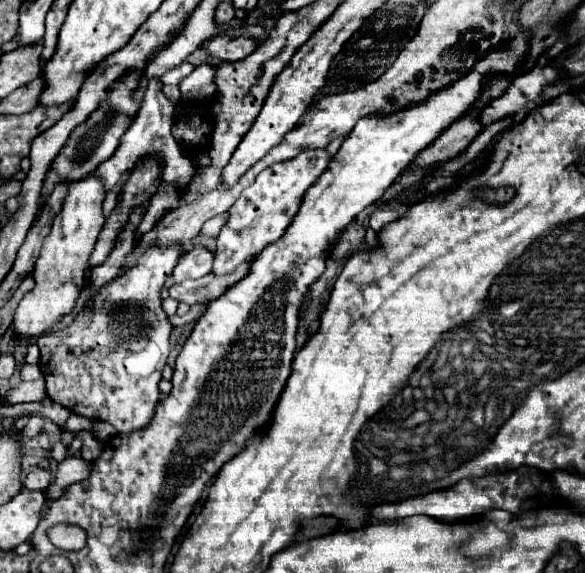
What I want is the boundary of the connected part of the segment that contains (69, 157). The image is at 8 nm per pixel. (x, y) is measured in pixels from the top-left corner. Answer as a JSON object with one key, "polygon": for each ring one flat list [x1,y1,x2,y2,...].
{"polygon":[[124,74,122,78,118,78,116,84,112,84,108,88,108,96,104,98,104,102,100,102,100,106,88,116,86,122,82,122,80,126,74,128,74,132,70,134,64,148,50,164,50,170,48,170,44,186,42,186,42,196,40,196,42,204,46,202,48,194,52,194,52,190,58,186,58,182,82,180,82,178,90,176,104,160,108,160,114,154,116,146,120,144,120,138,132,124,132,122,128,122,128,114,138,114,138,110,140,110,140,106,136,106,136,102,132,102,132,90,136,88,136,82,140,82,140,74]]}

